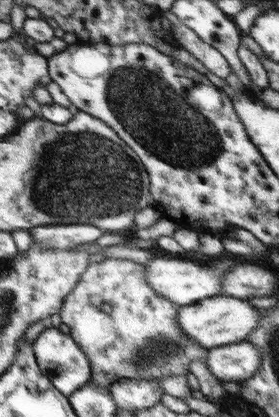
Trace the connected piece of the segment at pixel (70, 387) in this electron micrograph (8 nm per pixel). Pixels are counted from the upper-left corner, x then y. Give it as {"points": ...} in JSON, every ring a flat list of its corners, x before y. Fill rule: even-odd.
{"points":[[54,327,46,328,34,342,33,347,41,368,53,379,54,385,57,385,58,389,68,397,92,382,93,363,72,333,64,333,62,329]]}

